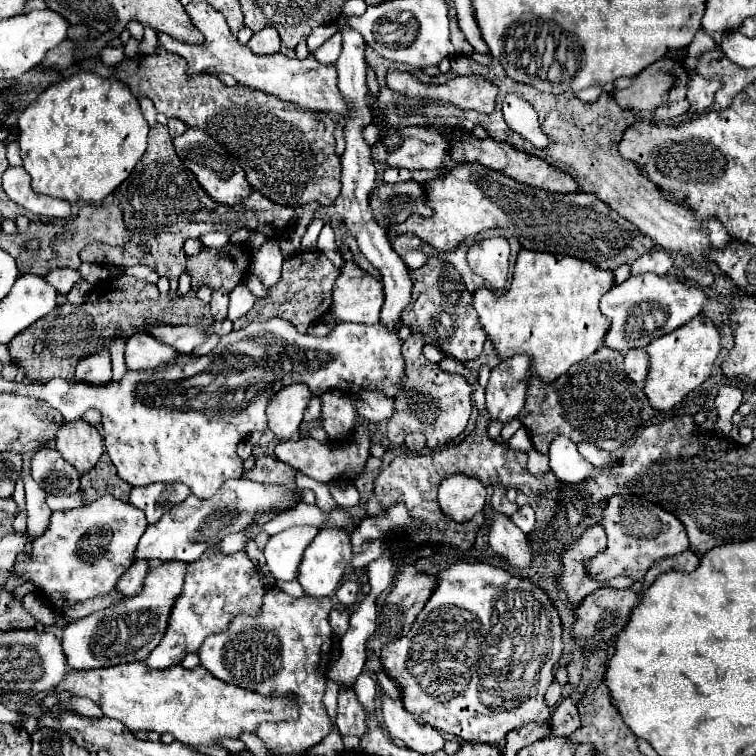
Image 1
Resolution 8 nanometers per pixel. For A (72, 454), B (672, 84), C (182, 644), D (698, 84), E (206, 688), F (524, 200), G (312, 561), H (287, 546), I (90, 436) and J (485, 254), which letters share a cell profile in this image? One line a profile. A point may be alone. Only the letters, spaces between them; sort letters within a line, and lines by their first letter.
A I
B
C
D
E
F
G
H
J

